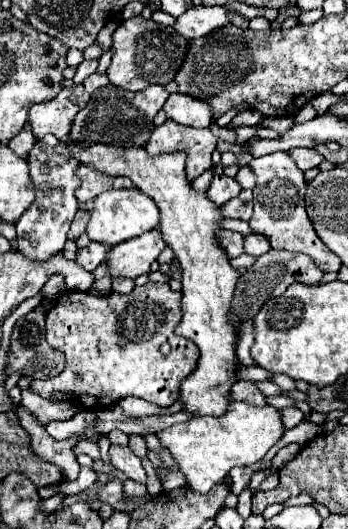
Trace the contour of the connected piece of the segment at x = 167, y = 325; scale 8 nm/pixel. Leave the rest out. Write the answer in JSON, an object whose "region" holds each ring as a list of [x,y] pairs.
{"region":[[[169,284],[135,286],[129,296],[117,292],[109,296],[63,292],[47,312],[47,342],[63,352],[67,364],[57,378],[37,380],[31,390],[43,398],[49,398],[55,390],[69,390],[71,398],[87,410],[109,408],[127,396],[171,406],[179,400],[181,382],[195,370],[199,360],[195,342],[175,334],[179,322],[181,292],[173,292]]]}

